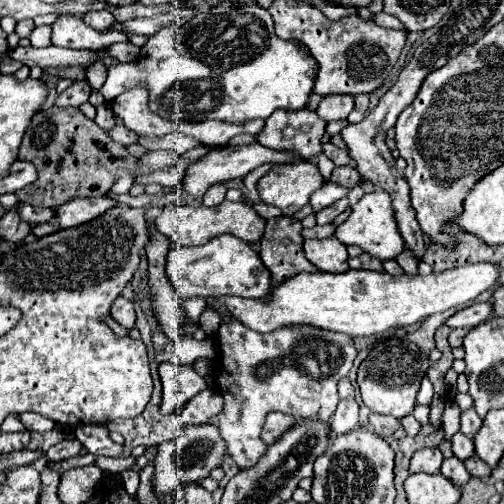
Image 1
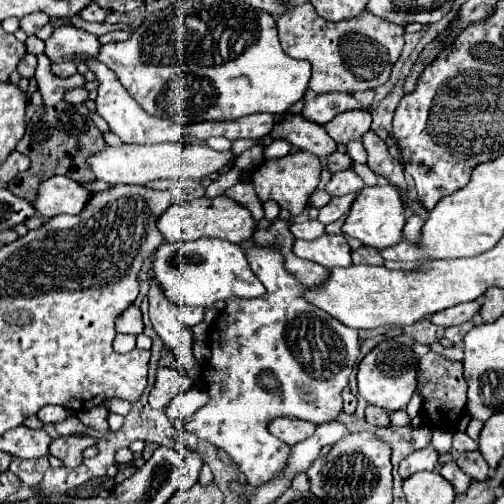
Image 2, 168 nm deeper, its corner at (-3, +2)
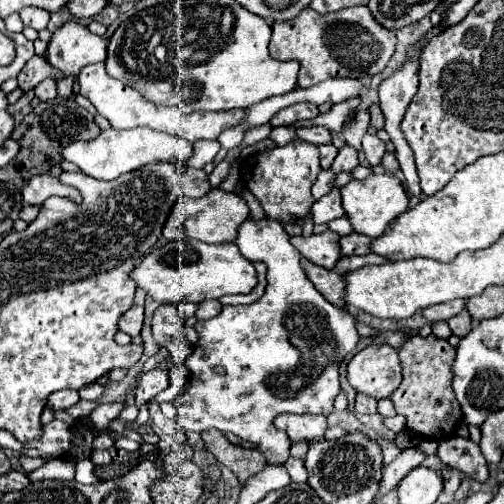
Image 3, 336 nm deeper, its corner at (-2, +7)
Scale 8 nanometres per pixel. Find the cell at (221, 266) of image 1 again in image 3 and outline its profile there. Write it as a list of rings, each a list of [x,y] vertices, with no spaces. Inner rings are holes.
[[[198,239],[168,241],[164,247],[152,249],[134,269],[132,279],[158,303],[202,303],[206,299],[220,299],[222,295],[250,293],[258,283],[254,265],[234,243],[208,245]]]

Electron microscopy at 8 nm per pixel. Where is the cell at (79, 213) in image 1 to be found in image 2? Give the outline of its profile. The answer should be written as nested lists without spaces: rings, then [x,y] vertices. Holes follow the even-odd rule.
[[[55,176],[39,186],[33,206],[37,214],[47,220],[55,214],[79,214],[87,202],[87,196],[91,196],[91,192],[71,178]]]

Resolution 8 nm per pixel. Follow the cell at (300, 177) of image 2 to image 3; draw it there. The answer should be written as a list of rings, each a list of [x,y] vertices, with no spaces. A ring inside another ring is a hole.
[[[294,139],[284,147],[248,155],[242,163],[242,179],[250,193],[260,201],[266,217],[278,219],[282,223],[294,223],[294,219],[302,219],[310,211],[314,203],[310,189],[320,171],[322,167],[318,159],[318,147],[300,139]]]

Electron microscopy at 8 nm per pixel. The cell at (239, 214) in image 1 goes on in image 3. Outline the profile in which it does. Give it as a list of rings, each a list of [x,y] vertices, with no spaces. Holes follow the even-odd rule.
[[[210,189],[210,193],[206,193],[206,197],[200,197],[200,199],[180,197],[164,223],[162,235],[166,239],[192,237],[204,243],[226,243],[238,237],[238,225],[242,225],[242,221],[246,221],[248,215],[250,215],[248,205],[240,195],[228,193],[222,189]]]

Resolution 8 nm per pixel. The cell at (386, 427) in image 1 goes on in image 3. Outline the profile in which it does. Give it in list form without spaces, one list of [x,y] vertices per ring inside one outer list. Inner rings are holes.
[[[356,395],[356,413],[376,413],[376,399],[368,395]]]

